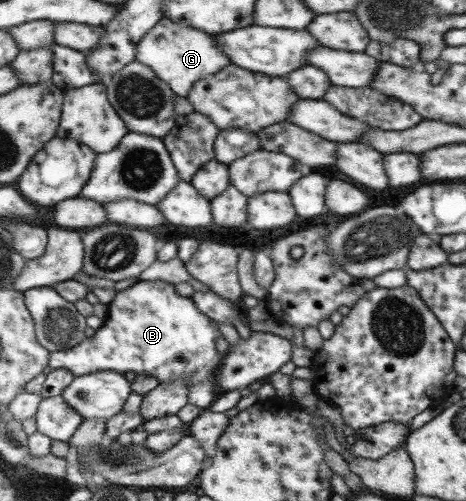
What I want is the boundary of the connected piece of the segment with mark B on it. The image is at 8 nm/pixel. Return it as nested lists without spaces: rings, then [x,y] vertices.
[[[139,281],[115,295],[108,304],[103,325],[89,341],[66,351],[51,352],[49,366],[52,370],[66,368],[76,376],[115,370],[148,374],[160,383],[182,379],[188,384],[189,404],[205,410],[216,396],[218,336],[220,332],[212,319],[202,314],[193,299],[178,296],[175,284]]]

